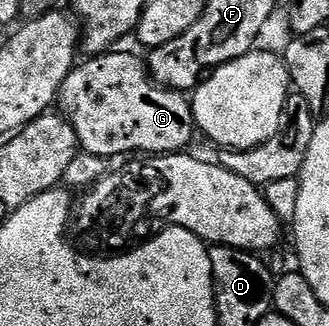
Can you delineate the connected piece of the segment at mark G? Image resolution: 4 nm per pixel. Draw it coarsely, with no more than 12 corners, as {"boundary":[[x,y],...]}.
{"boundary":[[132,53],[81,60],[58,109],[92,157],[189,148],[192,102]]}

